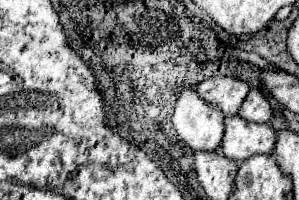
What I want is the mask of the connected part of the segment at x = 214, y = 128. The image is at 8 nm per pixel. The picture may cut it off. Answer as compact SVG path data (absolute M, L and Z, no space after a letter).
M182 88L176 106L172 124L180 138L192 150L214 150L220 146L224 136L224 114L216 104L202 100L196 88Z

